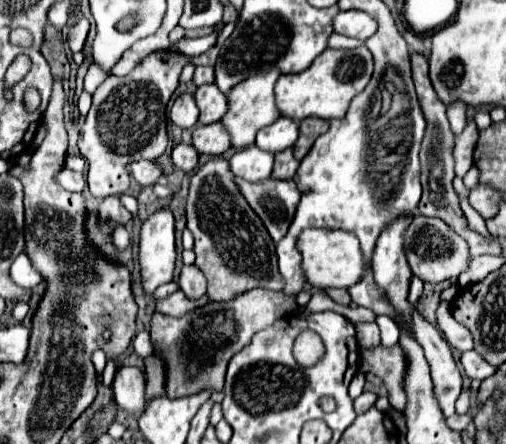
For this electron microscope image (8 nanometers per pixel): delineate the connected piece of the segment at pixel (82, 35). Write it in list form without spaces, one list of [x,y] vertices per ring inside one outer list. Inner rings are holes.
[[[81,17],[75,25],[69,27],[69,31],[67,31],[67,43],[69,43],[71,51],[81,51],[83,49],[87,33],[89,33],[89,21],[85,17]]]

